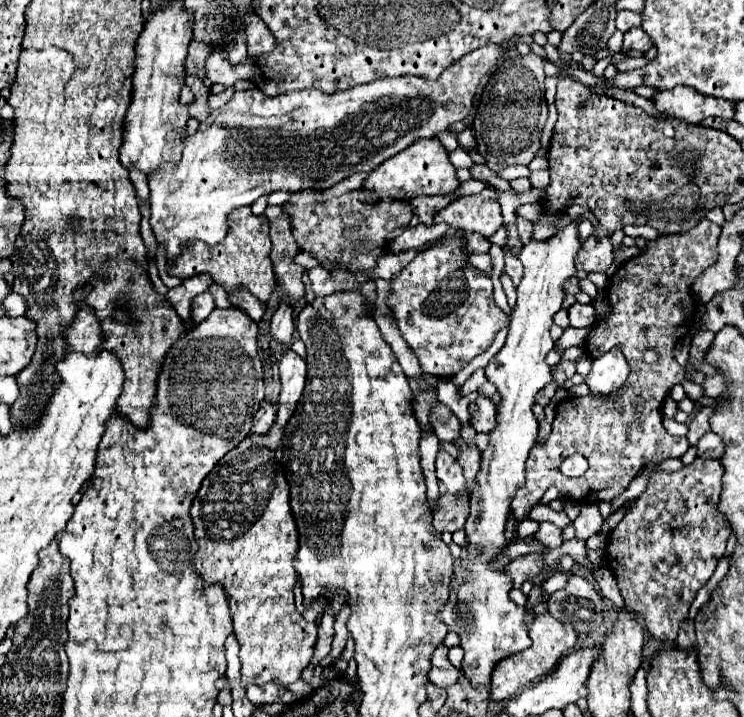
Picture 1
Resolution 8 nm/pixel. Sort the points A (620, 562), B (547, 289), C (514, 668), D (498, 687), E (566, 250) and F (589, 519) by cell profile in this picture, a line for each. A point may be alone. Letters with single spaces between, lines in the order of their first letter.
A
B E
C D
F

